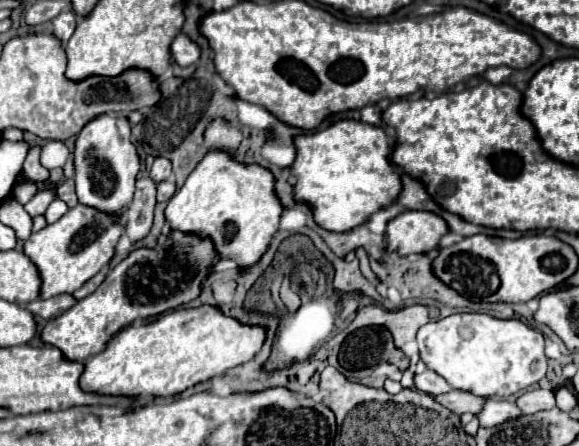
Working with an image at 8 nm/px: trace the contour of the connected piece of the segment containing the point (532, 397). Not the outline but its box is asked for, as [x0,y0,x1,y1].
[518,389,556,415]

